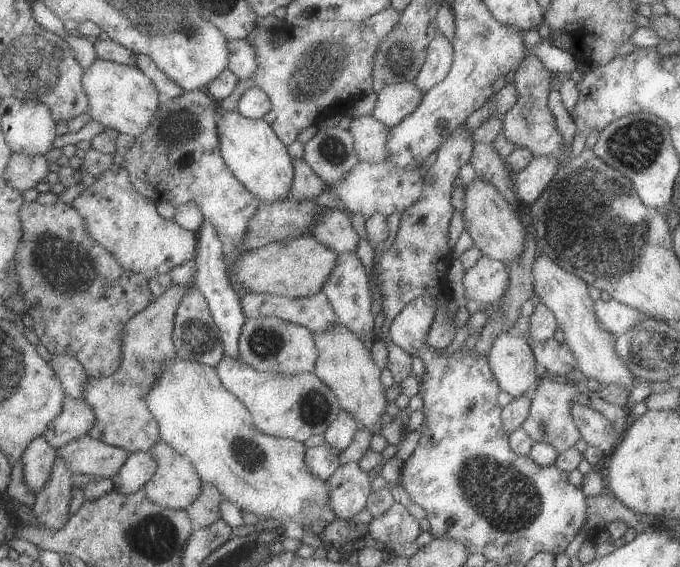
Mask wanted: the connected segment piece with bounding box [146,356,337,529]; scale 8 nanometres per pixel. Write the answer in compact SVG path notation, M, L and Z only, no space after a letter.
M176 356L171 362L164 362L162 366L164 372L160 372L160 376L156 378L154 386L148 390L146 400L148 403L148 408L150 412L156 418L158 423L158 428L160 429L161 439L169 444L176 452L182 453L184 456L187 456L191 463L194 465L194 468L198 471L200 478L203 482L208 482L212 486L216 486L220 491L220 494L226 500L230 500L232 504L235 504L240 511L250 512L250 514L256 514L260 519L276 520L279 522L282 528L286 527L290 520L299 522L306 529L309 529L314 522L328 522L331 523L334 519L337 518L335 512L332 510L330 498L328 498L328 484L327 481L318 478L315 474L312 474L305 463L305 450L306 443L302 441L295 441L292 439L285 438L276 438L273 436L264 435L261 432L258 432L258 429L254 426L254 423L251 422L251 414L248 412L246 406L243 402L240 402L234 394L232 394L220 380L217 370L215 367L208 366L206 364L200 364L200 362L194 362L194 360L182 360L180 356Z

